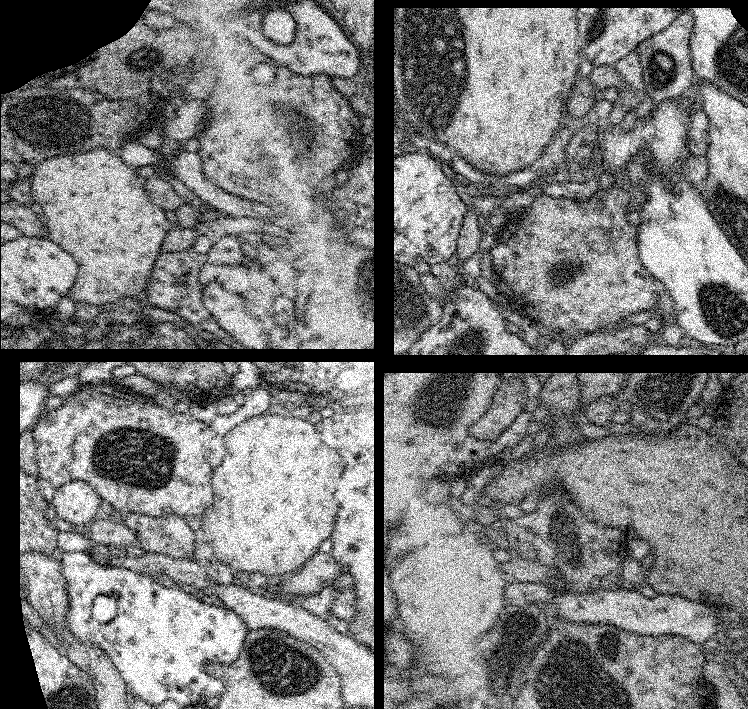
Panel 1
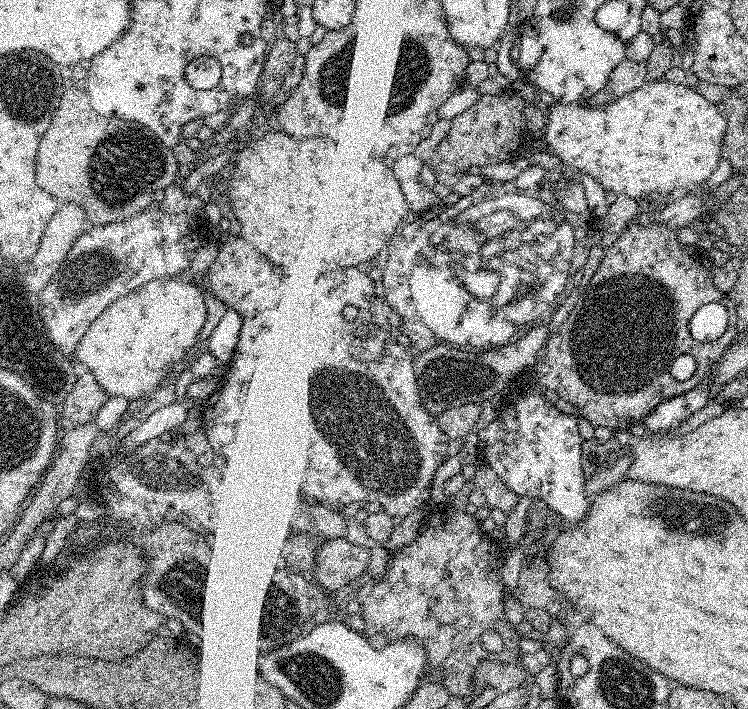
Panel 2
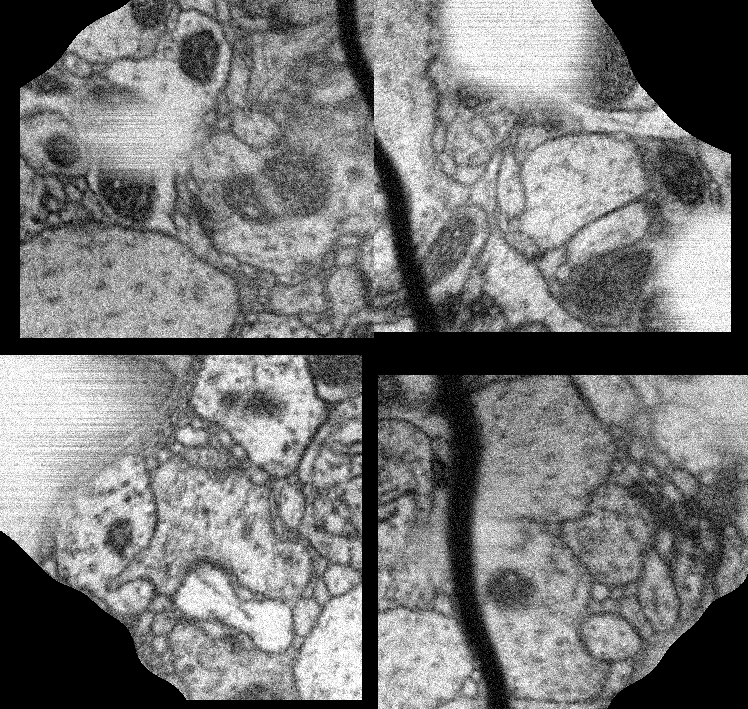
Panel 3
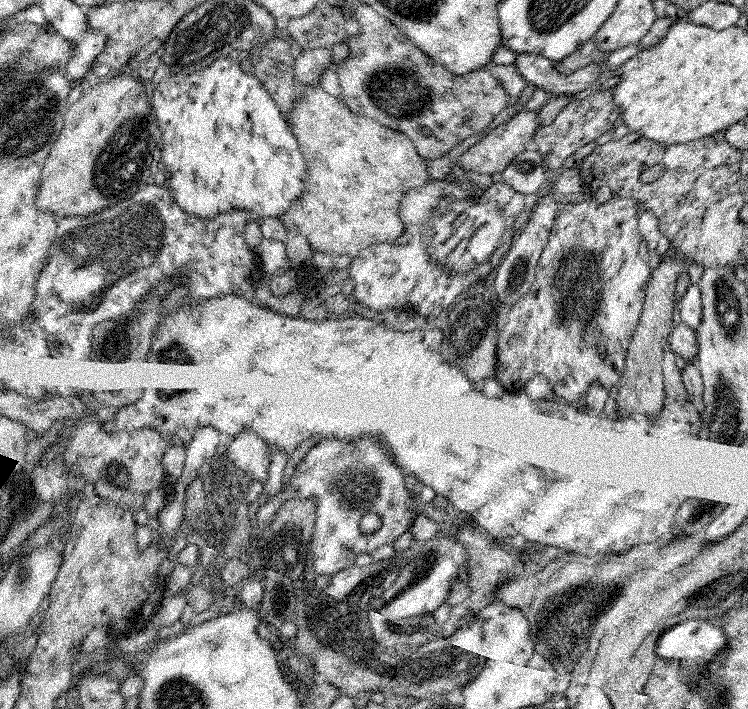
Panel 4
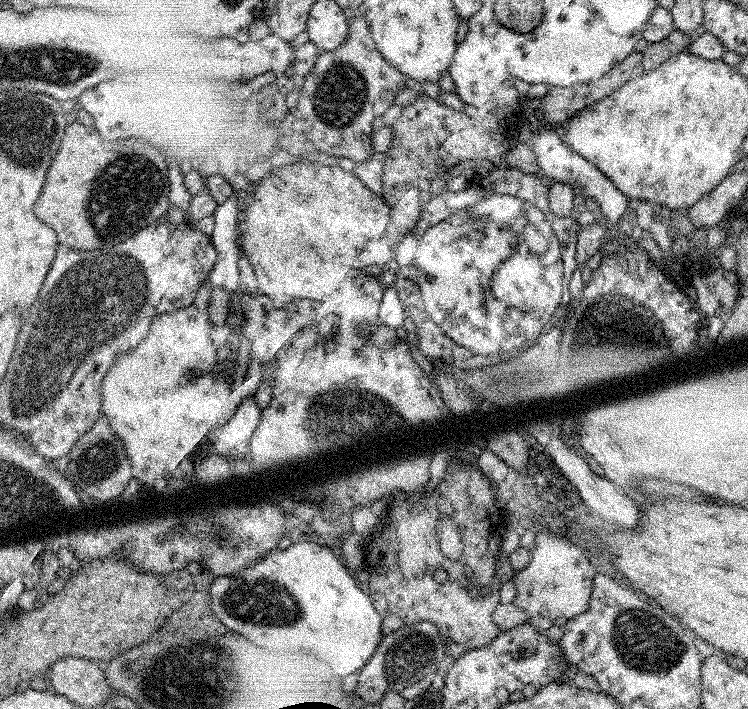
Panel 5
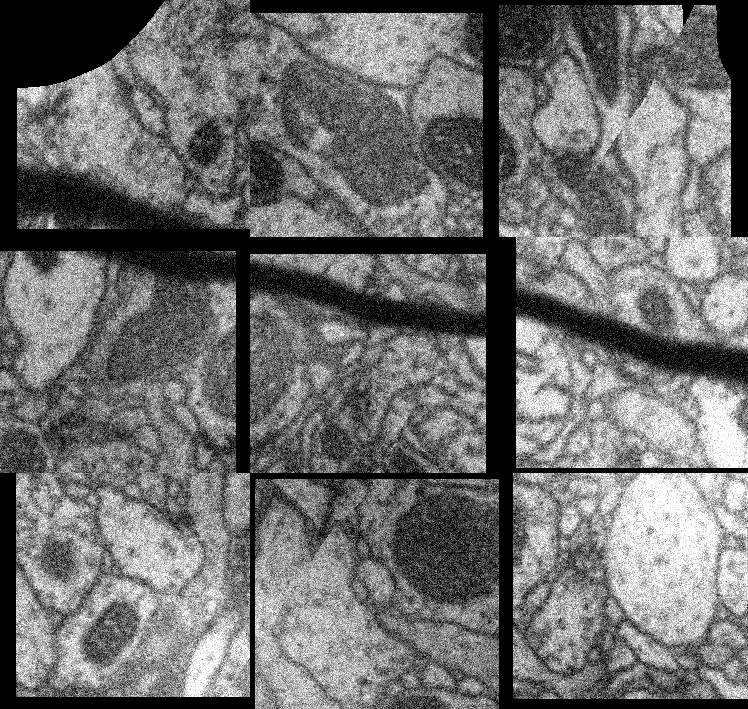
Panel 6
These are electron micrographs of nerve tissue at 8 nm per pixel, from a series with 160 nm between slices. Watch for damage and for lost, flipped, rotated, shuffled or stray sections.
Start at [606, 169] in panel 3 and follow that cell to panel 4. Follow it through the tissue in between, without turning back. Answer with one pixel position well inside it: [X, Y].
[239, 355]

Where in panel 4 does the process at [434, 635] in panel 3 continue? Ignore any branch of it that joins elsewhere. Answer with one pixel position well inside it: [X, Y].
[691, 85]

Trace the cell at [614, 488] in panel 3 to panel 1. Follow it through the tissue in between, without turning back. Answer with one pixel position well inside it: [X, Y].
[168, 534]

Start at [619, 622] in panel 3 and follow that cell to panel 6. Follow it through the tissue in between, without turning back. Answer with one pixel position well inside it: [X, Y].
[729, 303]

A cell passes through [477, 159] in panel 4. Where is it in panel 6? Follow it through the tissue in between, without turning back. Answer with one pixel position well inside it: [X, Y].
[665, 428]

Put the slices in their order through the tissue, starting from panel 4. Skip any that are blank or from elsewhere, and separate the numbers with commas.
4, 6, 5, 2, 1, 3

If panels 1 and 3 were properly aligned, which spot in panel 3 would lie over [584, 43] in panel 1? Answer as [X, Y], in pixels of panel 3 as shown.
[55, 233]

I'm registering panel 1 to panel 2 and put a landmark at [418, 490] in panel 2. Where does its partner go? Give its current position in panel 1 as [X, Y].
[500, 298]

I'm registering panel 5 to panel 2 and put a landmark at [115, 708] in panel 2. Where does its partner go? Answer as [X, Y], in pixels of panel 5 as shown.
[158, 675]

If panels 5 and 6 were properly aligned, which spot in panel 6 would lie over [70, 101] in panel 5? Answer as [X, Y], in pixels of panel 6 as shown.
[567, 71]

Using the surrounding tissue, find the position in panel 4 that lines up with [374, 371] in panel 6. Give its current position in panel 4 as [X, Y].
[390, 309]

